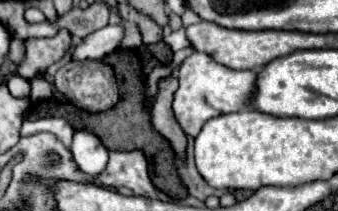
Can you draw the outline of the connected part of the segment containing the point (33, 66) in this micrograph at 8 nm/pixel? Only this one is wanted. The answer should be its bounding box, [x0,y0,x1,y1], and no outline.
[19,28,71,80]

